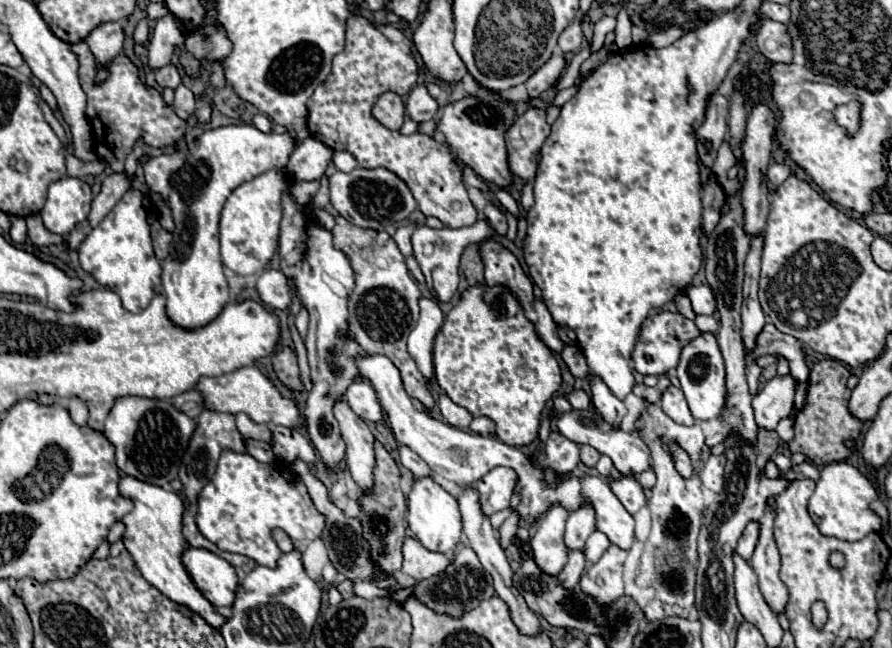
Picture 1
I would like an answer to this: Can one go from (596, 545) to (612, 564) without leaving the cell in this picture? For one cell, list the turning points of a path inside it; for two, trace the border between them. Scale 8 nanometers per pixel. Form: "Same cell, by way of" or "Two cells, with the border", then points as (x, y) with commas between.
Two cells, with the border (588, 564), (597, 563), (602, 558), (602, 555), (604, 555), (604, 553), (606, 553), (606, 551), (611, 547), (611, 544)

